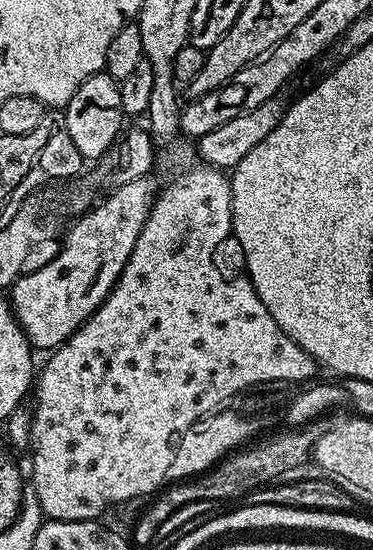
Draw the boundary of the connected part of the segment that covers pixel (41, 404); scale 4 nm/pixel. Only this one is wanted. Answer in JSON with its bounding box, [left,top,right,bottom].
[28,160,320,522]

